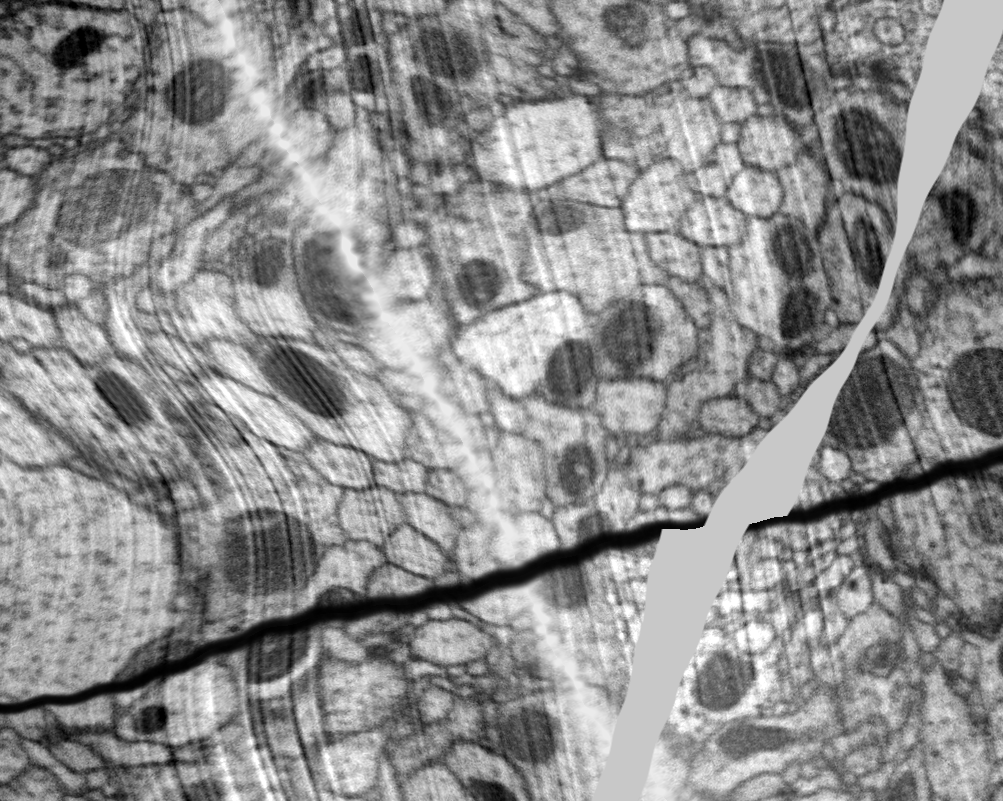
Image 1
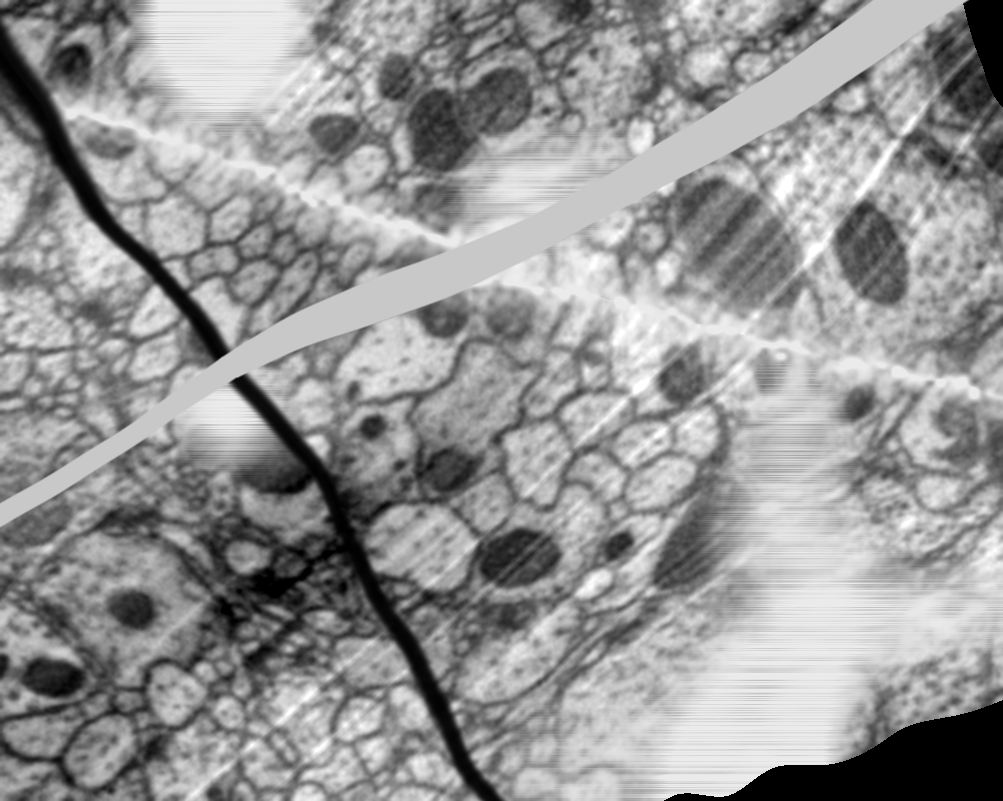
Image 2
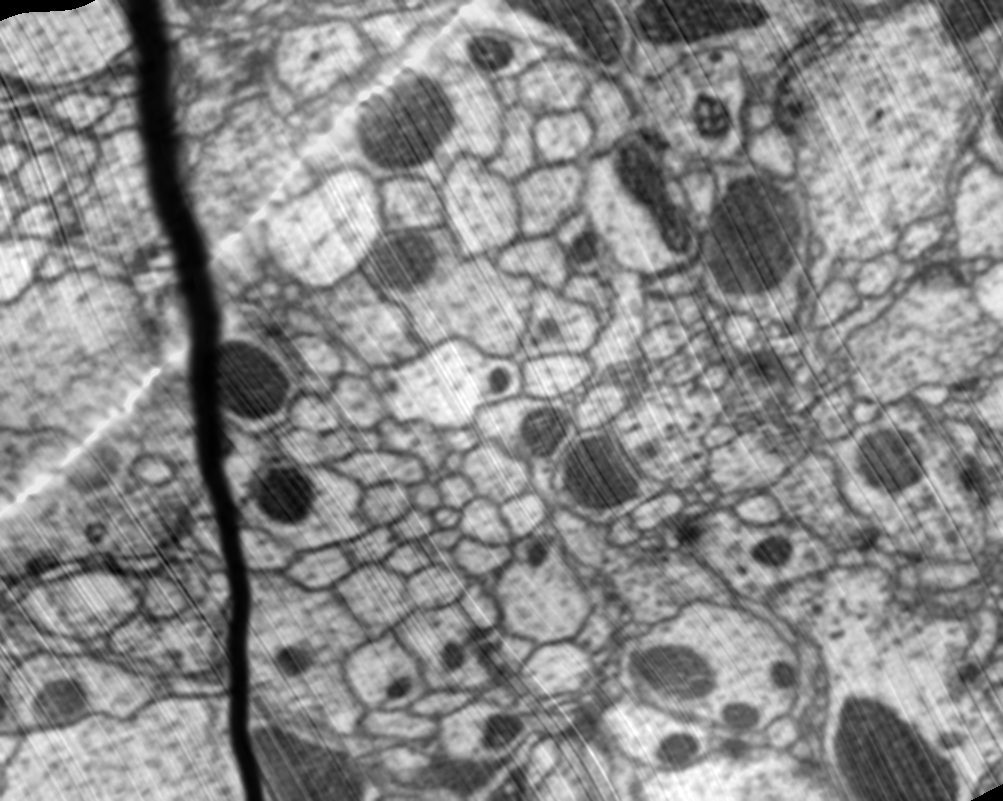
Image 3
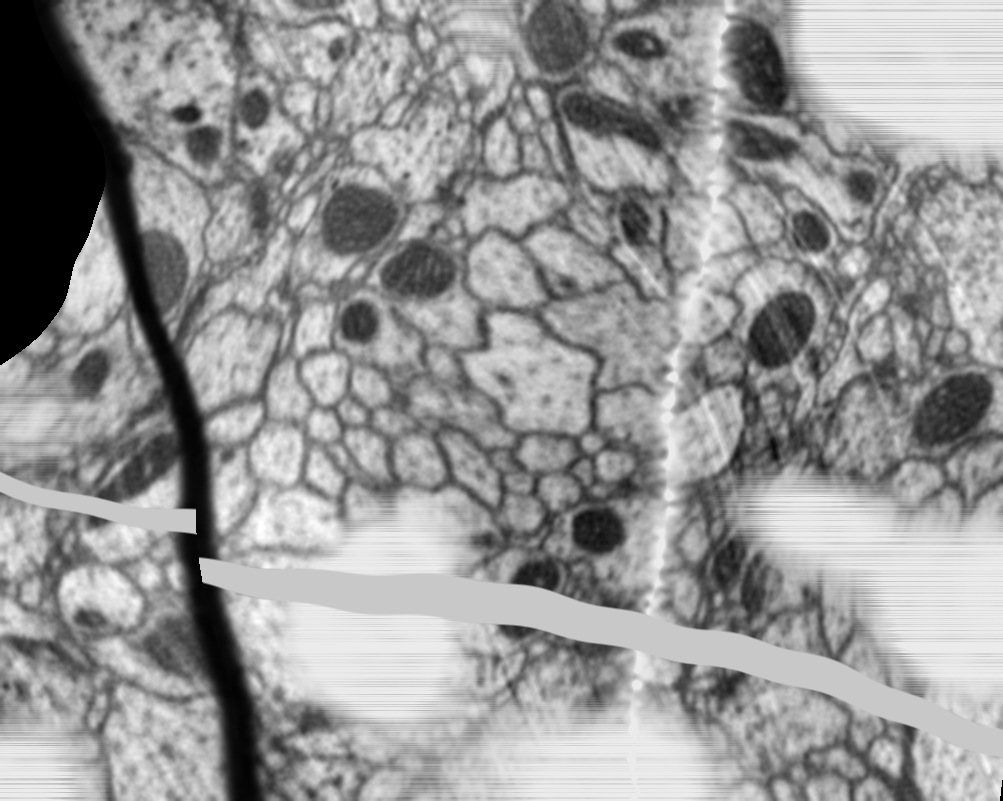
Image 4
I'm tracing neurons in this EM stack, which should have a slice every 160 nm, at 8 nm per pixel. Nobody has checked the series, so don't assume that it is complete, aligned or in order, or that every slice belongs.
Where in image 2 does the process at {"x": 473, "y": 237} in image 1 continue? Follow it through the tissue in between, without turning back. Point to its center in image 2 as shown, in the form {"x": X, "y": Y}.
{"x": 384, "y": 449}

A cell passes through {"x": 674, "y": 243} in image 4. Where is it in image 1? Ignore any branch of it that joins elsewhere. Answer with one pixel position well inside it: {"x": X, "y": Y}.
{"x": 713, "y": 224}

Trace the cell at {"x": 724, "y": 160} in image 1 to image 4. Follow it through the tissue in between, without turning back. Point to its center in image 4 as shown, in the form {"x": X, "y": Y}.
{"x": 724, "y": 269}

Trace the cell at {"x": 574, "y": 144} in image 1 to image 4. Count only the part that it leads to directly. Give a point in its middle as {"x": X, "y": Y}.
{"x": 697, "y": 446}

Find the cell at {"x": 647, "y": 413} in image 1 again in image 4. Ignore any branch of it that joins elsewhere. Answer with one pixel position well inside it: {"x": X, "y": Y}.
{"x": 503, "y": 280}

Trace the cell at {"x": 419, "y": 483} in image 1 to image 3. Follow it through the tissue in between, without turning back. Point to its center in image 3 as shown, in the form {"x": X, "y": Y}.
{"x": 372, "y": 549}

